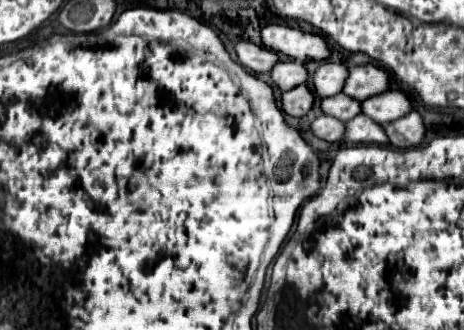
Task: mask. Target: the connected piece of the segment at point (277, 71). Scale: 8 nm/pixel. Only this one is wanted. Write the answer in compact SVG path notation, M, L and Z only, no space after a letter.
M278 62L272 70L270 76L274 80L274 84L284 92L284 90L292 90L294 86L300 86L306 82L308 74L302 62Z

